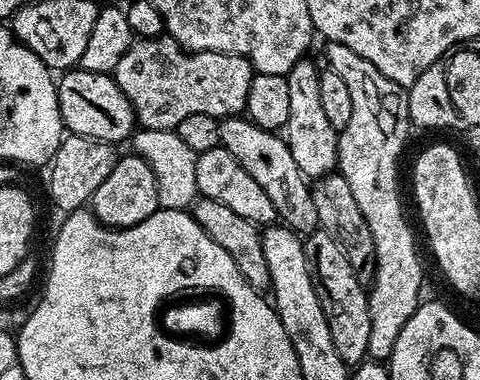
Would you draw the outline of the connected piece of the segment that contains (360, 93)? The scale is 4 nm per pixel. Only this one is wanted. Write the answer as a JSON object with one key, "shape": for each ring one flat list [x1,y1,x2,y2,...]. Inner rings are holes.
{"shape":[[336,41,326,46,326,64,341,79,345,79,349,87,349,95,353,98,353,115,349,123,339,133,338,172,349,179,349,188,353,191,353,199,357,199,357,207,361,207,361,215,365,215,365,223,369,223,369,235,373,235,373,270,375,278,369,281,367,302,369,303,369,347,367,357,371,359,390,358,393,347,397,343,397,335,401,335,401,327,413,315,413,311,421,303,419,292,423,289,423,261,419,258,419,249,415,246,415,233,407,222,407,213,403,210,403,201,399,198,399,156,407,145,407,132,413,129,407,94,404,86,393,83,393,79,385,79,369,59,357,55,357,51,345,47]]}

